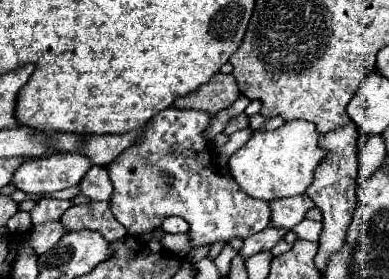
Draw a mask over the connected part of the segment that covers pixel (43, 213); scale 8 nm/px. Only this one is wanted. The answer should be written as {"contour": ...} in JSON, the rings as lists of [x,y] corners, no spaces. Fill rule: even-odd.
{"contour":[[[44,198],[36,204],[36,208],[30,212],[32,216],[32,224],[42,224],[42,222],[50,222],[50,220],[58,220],[60,214],[64,210],[68,210],[72,204],[70,200],[52,200],[52,198]]]}

